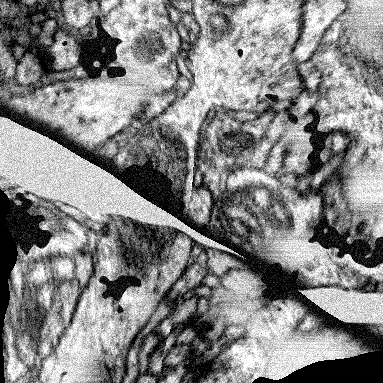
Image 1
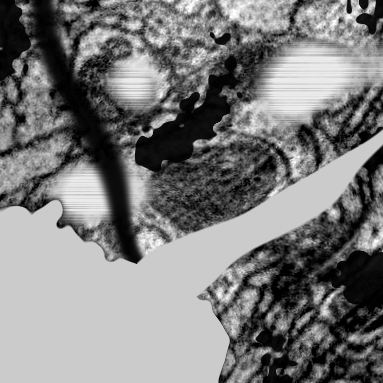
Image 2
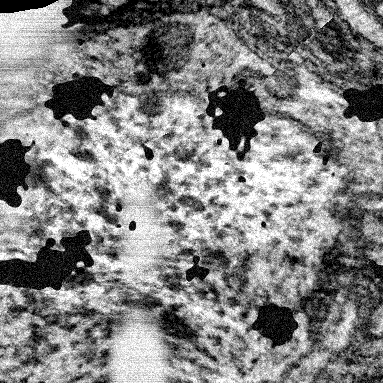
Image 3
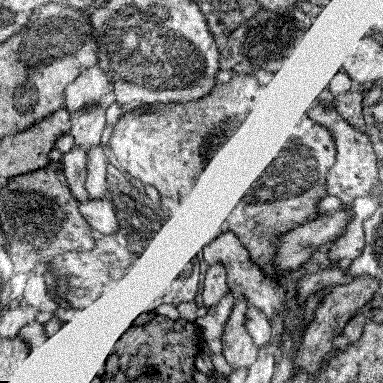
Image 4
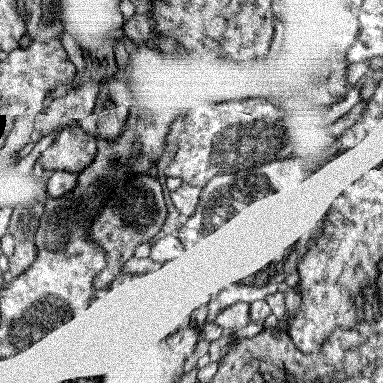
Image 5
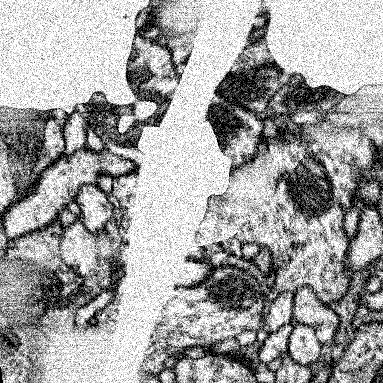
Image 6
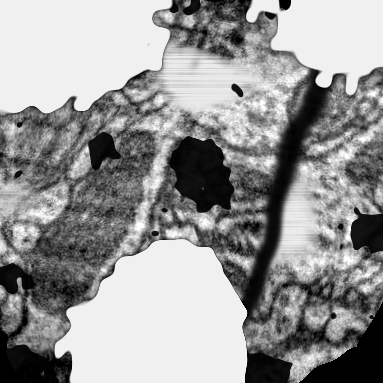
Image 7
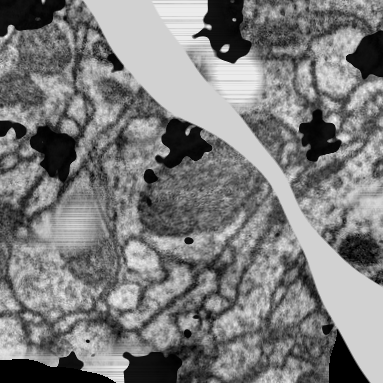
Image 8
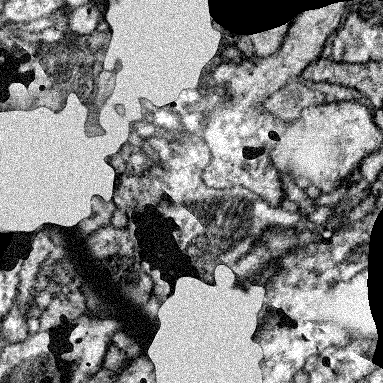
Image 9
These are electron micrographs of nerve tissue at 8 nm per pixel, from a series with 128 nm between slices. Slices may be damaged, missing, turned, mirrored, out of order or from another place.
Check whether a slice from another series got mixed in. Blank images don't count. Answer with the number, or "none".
3

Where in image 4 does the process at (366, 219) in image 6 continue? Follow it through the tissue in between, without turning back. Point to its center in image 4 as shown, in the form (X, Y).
(322, 231)

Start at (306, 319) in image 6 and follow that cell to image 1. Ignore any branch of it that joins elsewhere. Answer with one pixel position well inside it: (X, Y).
(199, 208)

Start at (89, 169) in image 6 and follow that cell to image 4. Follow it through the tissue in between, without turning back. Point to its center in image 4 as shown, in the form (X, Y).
(24, 153)

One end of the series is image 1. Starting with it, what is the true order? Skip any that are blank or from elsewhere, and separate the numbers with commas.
1, 7, 5, 9, 8, 2, 4, 6

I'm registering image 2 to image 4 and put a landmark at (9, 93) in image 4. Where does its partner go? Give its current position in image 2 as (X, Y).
(50, 98)

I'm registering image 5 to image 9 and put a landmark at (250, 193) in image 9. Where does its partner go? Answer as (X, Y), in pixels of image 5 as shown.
(258, 101)

